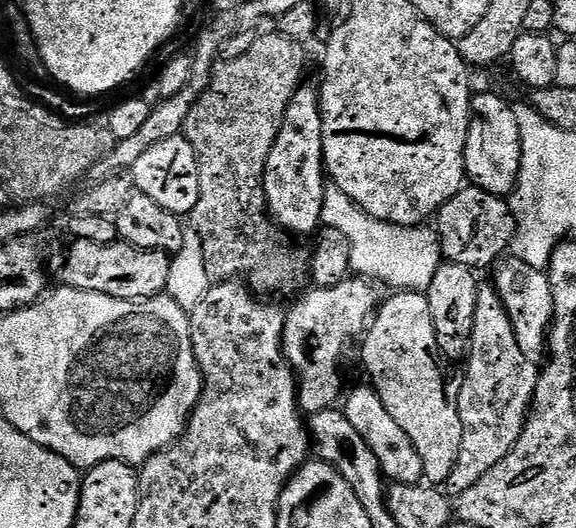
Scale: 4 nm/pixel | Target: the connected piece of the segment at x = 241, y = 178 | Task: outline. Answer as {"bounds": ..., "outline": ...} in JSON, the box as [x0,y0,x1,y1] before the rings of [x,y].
{"bounds":[184,30,311,293],"outline":[[[271,30],[267,36],[252,41],[239,56],[226,61],[223,59],[215,67],[213,74],[210,75],[210,85],[202,91],[202,96],[194,103],[188,114],[184,135],[198,155],[200,178],[200,198],[188,214],[188,224],[190,220],[189,227],[200,238],[204,250],[204,266],[211,281],[245,278],[249,287],[259,293],[294,291],[297,293],[305,289],[311,279],[311,249],[293,244],[290,241],[293,239],[278,227],[266,207],[264,190],[268,154],[272,154],[272,146],[280,134],[288,102],[304,80],[302,71],[306,68],[306,52],[302,48],[305,47],[299,41],[285,36],[283,32]]]}

